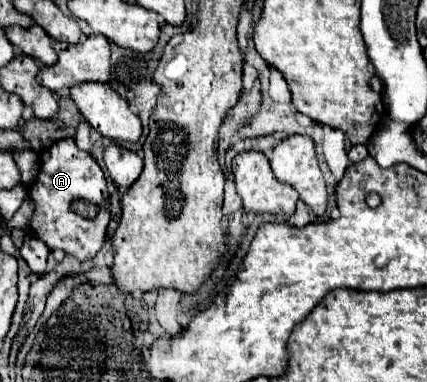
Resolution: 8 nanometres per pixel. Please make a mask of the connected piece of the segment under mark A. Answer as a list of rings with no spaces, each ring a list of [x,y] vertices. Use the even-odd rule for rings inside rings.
[[[62,139],[50,149],[40,153],[40,171],[30,187],[30,199],[34,201],[34,215],[30,219],[30,231],[46,243],[50,251],[62,249],[66,255],[78,257],[80,261],[96,257],[106,239],[106,227],[110,223],[110,211],[106,205],[108,191],[106,179],[96,159],[78,149],[74,139]],[[86,199],[100,207],[94,219],[86,219],[72,209],[72,203]]]

